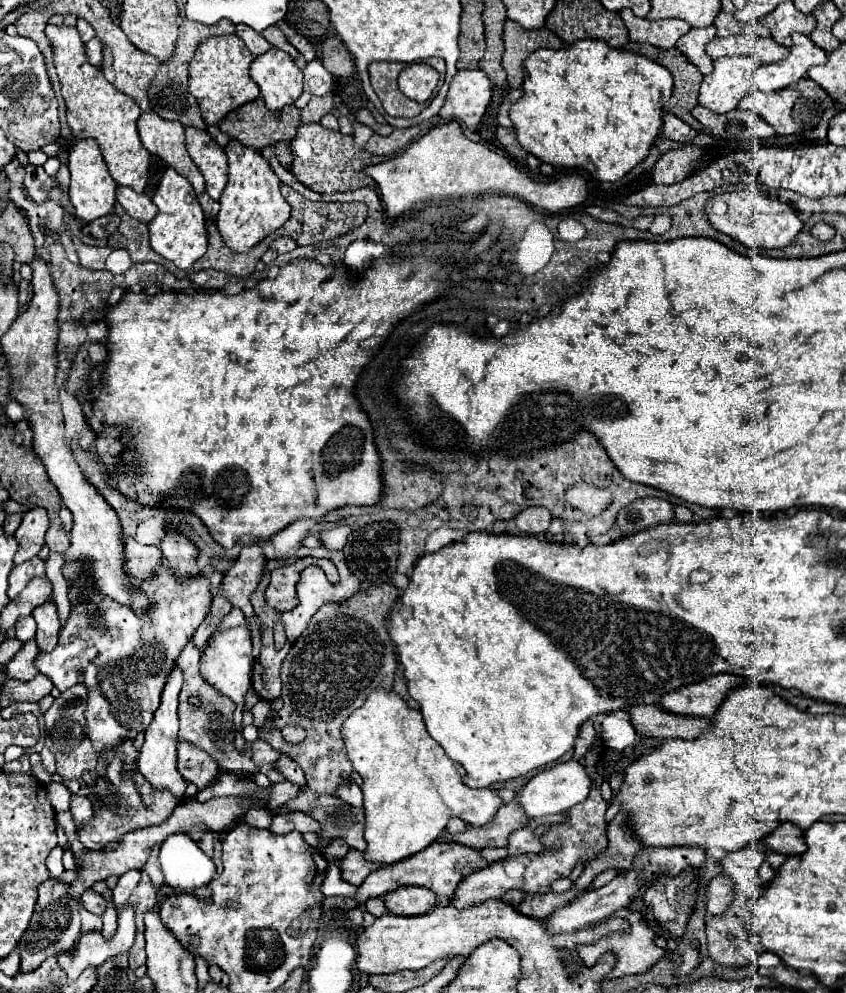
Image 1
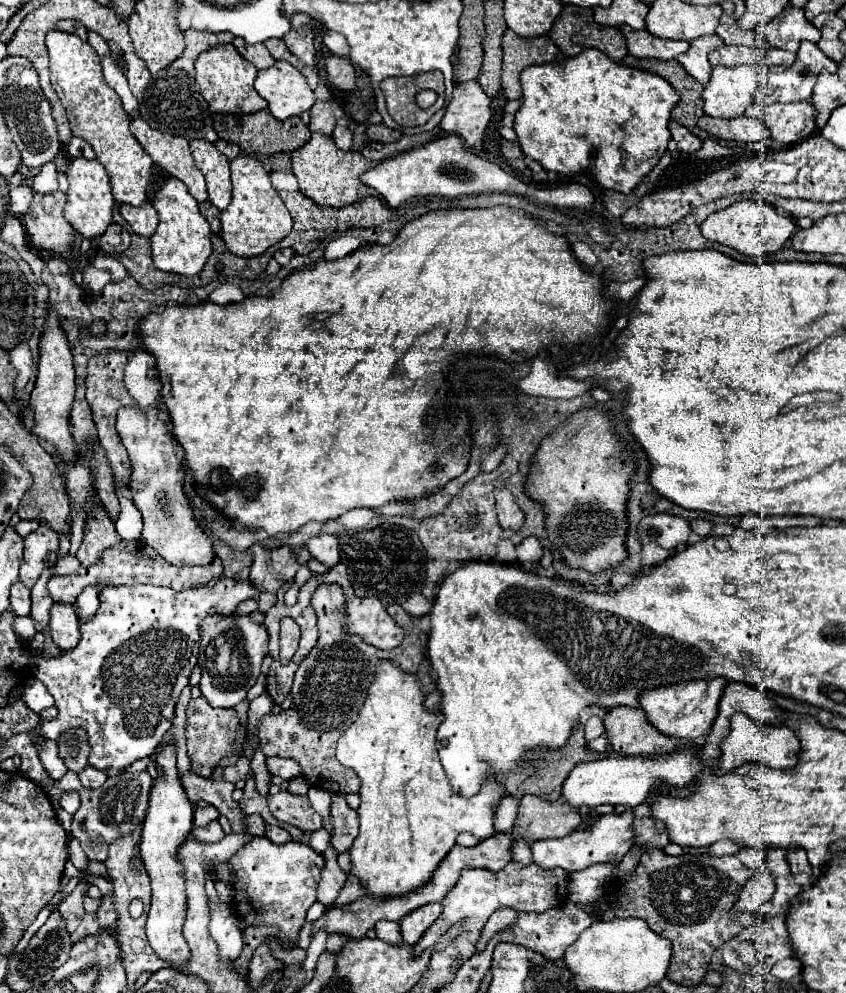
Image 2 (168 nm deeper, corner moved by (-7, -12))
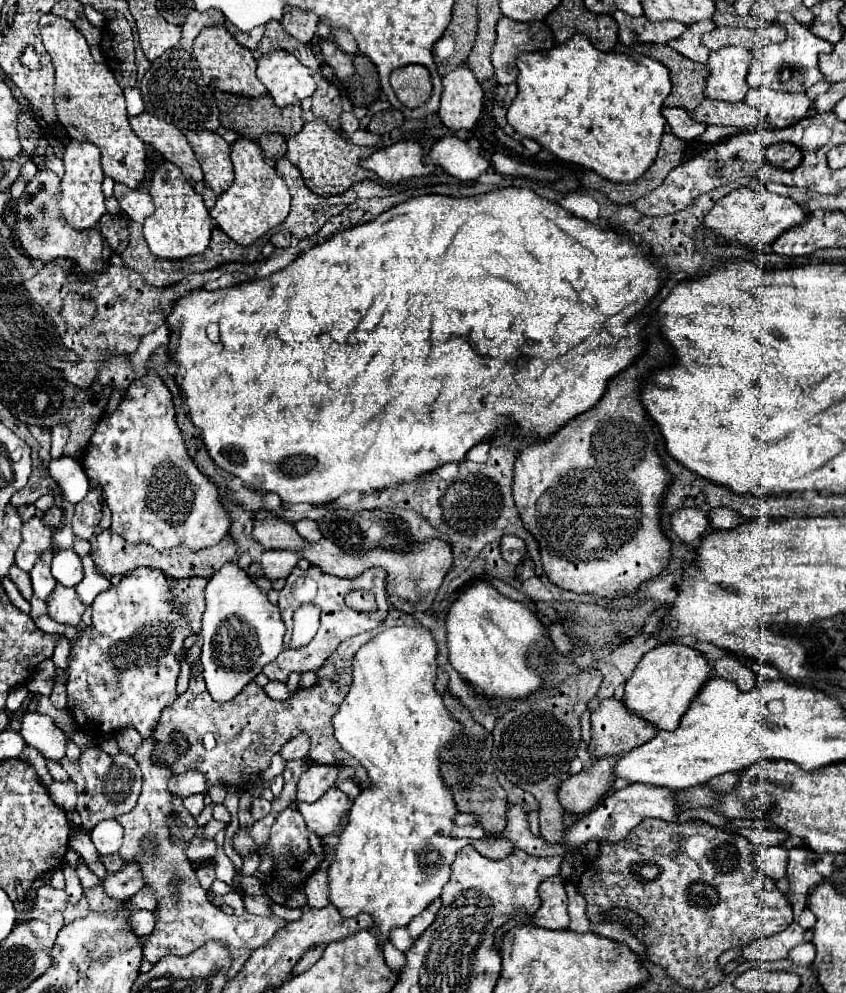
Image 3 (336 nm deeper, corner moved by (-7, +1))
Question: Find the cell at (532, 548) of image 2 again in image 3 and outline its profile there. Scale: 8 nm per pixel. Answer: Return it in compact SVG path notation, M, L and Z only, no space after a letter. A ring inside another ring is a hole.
M504 535L500 547L502 547L502 557L514 565L518 565L526 557L526 541L516 535Z

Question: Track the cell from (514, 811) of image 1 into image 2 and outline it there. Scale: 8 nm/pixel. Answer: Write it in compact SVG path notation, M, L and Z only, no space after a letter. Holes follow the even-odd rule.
M524 796L512 834L514 840L528 838L528 842L542 838L562 838L574 832L580 822L582 816L578 808L566 808L566 804L560 800L546 802L538 796Z

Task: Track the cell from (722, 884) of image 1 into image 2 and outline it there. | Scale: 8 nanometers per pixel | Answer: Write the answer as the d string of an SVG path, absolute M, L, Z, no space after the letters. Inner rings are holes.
M760 870L754 874L740 890L740 896L734 904L736 912L758 912L764 902L770 902L774 896L776 884L770 876L770 870Z

